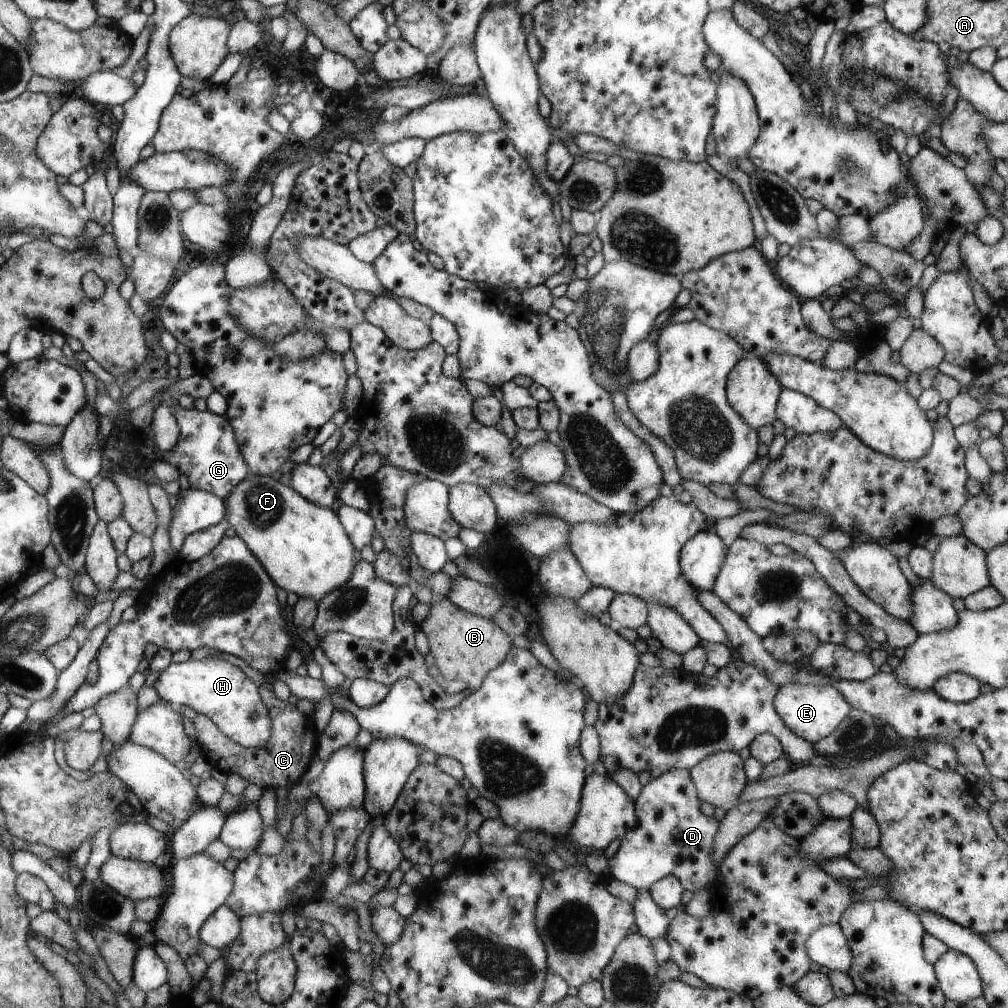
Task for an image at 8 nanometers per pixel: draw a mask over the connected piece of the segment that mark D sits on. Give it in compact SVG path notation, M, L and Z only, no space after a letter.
M674 769L652 779L641 789L636 801L637 825L620 838L621 846L616 855L608 860L609 878L624 882L638 891L649 891L652 884L666 876L676 876L685 890L698 892L708 888L714 880L718 869L713 862L714 838L719 830L719 822L714 817L704 816L700 811L701 801L690 772L685 769Z

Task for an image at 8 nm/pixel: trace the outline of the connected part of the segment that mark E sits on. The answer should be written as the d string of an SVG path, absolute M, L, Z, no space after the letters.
M799 683L783 685L774 697L774 708L789 729L812 744L817 744L821 739L826 739L826 736L833 735L854 710L844 694L833 685Z

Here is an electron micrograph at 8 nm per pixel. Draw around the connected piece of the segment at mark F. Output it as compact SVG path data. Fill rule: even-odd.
M249 474L242 483L234 488L225 502L225 520L234 528L237 537L256 554L265 572L285 591L298 597L309 597L320 602L331 591L342 587L354 572L354 566L360 559L358 550L353 548L340 518L331 508L325 508L306 500L291 486L284 485L268 475Z

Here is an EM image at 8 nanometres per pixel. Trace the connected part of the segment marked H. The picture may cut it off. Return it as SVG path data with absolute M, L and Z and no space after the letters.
M214 658L171 663L152 677L152 688L166 704L178 709L189 707L208 716L225 737L246 749L261 748L270 741L272 720L269 709L260 698L260 688L234 664Z

